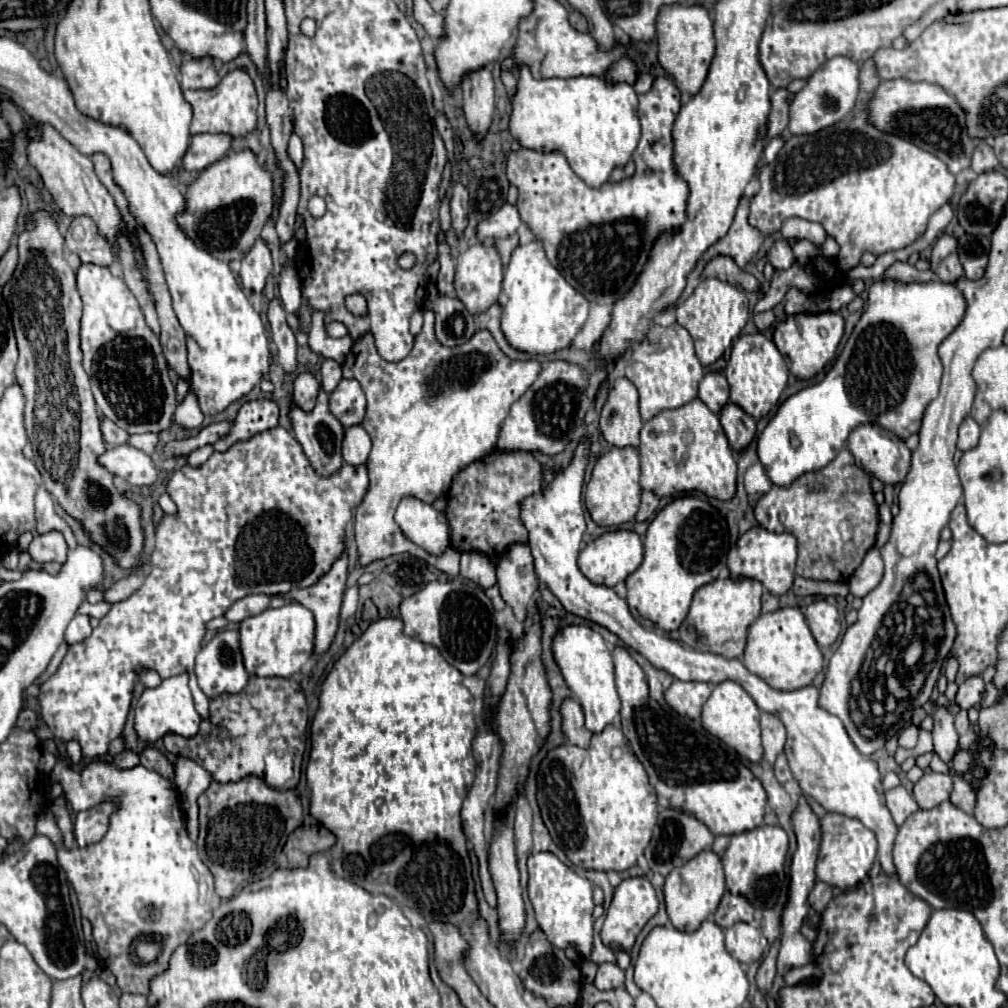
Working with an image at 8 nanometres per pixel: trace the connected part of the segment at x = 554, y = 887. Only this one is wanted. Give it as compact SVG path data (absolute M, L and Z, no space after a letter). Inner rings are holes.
M536 852L528 856L528 898L536 912L536 922L544 930L550 944L566 950L574 946L578 954L590 960L592 952L592 882L570 870L552 852Z

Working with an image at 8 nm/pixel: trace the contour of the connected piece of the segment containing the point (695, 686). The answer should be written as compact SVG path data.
M674 680L672 686L664 692L664 700L680 716L698 720L704 702L708 700L712 686L708 682L682 682Z

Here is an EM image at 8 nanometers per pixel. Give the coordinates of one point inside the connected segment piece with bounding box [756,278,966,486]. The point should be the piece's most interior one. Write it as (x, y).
(889, 371)

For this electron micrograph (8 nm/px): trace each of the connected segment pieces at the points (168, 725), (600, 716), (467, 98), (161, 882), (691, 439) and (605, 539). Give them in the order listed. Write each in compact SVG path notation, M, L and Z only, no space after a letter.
M186 672L178 674L178 676L164 678L160 686L144 690L136 704L136 732L138 732L140 740L148 742L148 744L154 744L166 732L174 732L180 736L194 736L194 732L198 732L200 722L202 722L202 718L194 708Z
M568 624L552 638L552 654L566 686L580 700L590 732L602 732L620 712L620 698L614 684L614 664L604 638L586 624Z
M488 68L472 72L460 86L464 96L464 114L476 140L482 140L494 114L494 80Z
M58 760L49 773L49 781L62 784L67 802L72 804L75 812L93 808L101 802L114 802L108 834L96 844L66 850L56 822L48 822L44 814L36 822L36 834L48 836L58 850L58 862L68 874L80 910L92 922L98 960L116 976L116 984L122 992L148 996L150 980L168 968L172 952L180 944L186 944L188 938L212 918L214 910L214 880L210 870L198 862L198 850L188 836L176 786L142 764L122 770L106 760L92 760L82 770L72 770L70 764Z
M700 398L676 410L664 410L648 420L640 430L638 450L642 458L640 486L660 498L702 492L706 496L730 500L736 492L736 460L732 458L718 416Z
M610 530L610 532L604 532L586 544L586 548L578 556L578 566L590 582L604 584L608 588L616 588L640 566L642 552L644 552L642 542L640 542L640 536L636 532L632 532L632 530Z

